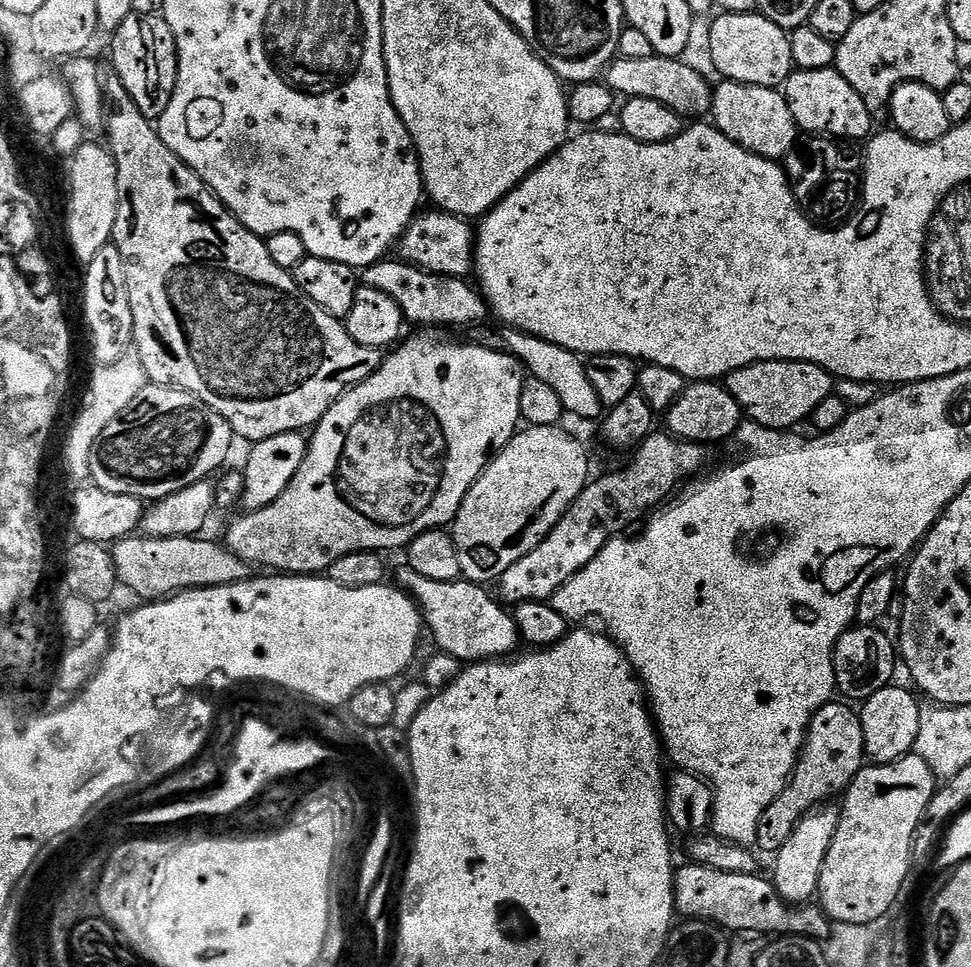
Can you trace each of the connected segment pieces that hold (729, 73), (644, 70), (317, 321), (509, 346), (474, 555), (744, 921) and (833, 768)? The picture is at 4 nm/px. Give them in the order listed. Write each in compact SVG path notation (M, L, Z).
M728 12L713 22L708 32L712 64L724 80L779 89L794 71L789 33L765 16L752 12Z
M653 55L650 58L617 58L608 65L606 83L620 98L654 98L662 106L670 106L680 117L704 118L712 110L713 85L704 81L696 68L680 58Z
M104 70L100 73L100 85L102 86L102 94L104 95L106 104L106 115L102 125L103 131L108 131L107 147L110 149L112 156L116 160L116 169L118 170L118 218L114 218L114 230L112 231L111 243L118 248L119 254L122 256L122 262L125 264L126 286L128 287L128 297L130 298L130 310L134 318L134 330L132 338L134 341L134 351L138 358L141 359L142 366L145 368L147 379L153 384L163 384L169 388L180 388L184 392L189 392L194 398L198 398L206 406L210 406L210 410L214 410L218 414L222 414L222 418L226 418L226 422L231 426L233 433L237 437L240 436L247 442L255 442L257 440L265 440L266 438L274 438L274 434L282 434L283 432L303 433L304 428L307 430L315 429L316 423L321 420L330 410L330 406L334 406L334 402L338 402L338 398L342 398L349 388L358 386L362 382L366 382L366 378L370 378L370 374L377 372L382 366L385 353L378 348L370 346L362 346L358 342L354 342L354 338L350 338L347 327L337 317L326 314L326 310L322 310L322 306L318 306L314 302L310 302L310 298L306 298L306 294L302 294L302 290L296 285L296 277L289 269L278 266L278 262L274 262L274 258L270 258L270 250L267 243L261 237L255 236L250 230L246 230L242 226L242 222L238 222L238 218L232 215L225 208L224 203L210 191L207 184L200 179L200 175L192 168L187 168L181 160L176 157L170 149L164 145L159 131L154 127L153 121L147 120L142 114L142 110L138 110L138 106L134 106L134 102L128 97L126 86L122 86L122 78L118 78L118 74L114 70Z
M505 329L503 336L507 351L513 355L527 369L529 375L546 386L550 386L557 394L565 412L577 414L597 421L604 412L604 407L598 394L591 385L589 376L585 373L583 359L564 347L554 346L537 336L527 335L516 329Z
M528 426L523 430L517 431L510 443L493 455L492 459L488 461L488 466L485 468L483 474L476 479L474 486L466 494L466 498L458 510L456 519L450 525L450 535L454 546L458 550L458 566L460 567L460 575L463 579L470 580L472 583L481 586L491 585L491 580L492 583L499 581L500 576L506 574L506 570L510 570L510 566L514 566L514 562L526 558L526 554L530 554L530 550L534 550L550 535L552 527L568 513L570 505L575 502L580 491L590 482L590 475L588 476L588 456L584 452L586 452L585 445L580 444L570 437L569 434L564 433L559 426L538 426L537 428Z
M691 862L685 865L674 876L676 912L684 918L703 920L721 930L734 932L732 934L776 932L772 934L781 937L807 936L817 942L823 941L829 934L830 921L823 908L784 903L771 879L764 877L763 880L760 874L726 874L722 870L703 868Z
M830 702L822 706L808 723L808 733L804 735L804 744L800 747L800 757L796 760L796 768L788 777L788 784L766 806L766 814L758 821L758 834L754 845L755 851L774 854L786 846L786 838L794 834L798 822L810 812L832 802L848 791L854 778L865 767L864 739L862 738L862 722L860 713L851 703Z

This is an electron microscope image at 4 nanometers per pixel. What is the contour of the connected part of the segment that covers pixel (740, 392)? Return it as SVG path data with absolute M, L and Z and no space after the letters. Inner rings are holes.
M767 360L761 364L751 364L737 372L731 372L726 378L728 393L738 402L741 413L751 423L760 424L764 428L777 430L795 429L795 424L807 421L818 410L821 402L826 402L834 394L834 378L822 366L802 362L801 360Z

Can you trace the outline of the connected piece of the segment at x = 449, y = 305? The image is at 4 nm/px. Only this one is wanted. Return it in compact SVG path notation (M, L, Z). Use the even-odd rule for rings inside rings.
M386 258L371 267L363 269L363 283L372 289L389 294L402 309L409 323L424 326L460 326L483 323L490 314L487 301L467 279L457 276L441 276L440 273L427 273L417 266Z

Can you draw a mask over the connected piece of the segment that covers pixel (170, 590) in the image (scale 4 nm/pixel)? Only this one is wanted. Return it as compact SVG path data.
M183 536L182 538L129 538L111 549L116 579L144 602L155 602L193 588L217 588L227 584L243 584L250 576L250 565L238 558L223 543Z

